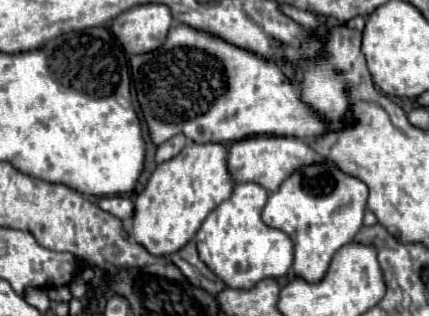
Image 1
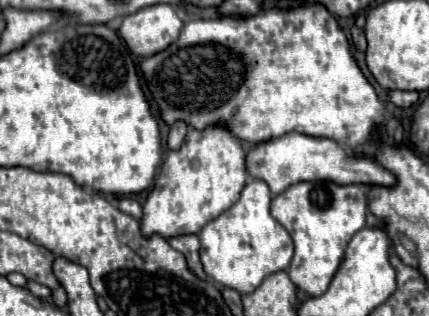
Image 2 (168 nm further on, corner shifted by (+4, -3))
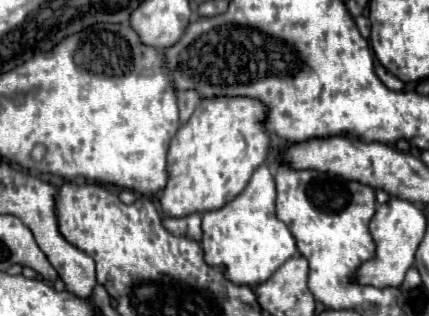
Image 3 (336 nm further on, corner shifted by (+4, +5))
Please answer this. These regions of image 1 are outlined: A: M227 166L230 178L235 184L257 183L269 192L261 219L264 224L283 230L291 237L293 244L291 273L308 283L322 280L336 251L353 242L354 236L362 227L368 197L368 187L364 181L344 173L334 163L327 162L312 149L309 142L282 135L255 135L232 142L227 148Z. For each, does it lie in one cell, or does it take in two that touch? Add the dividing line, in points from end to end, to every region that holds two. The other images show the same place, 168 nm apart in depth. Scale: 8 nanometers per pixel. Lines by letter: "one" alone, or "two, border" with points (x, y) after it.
A: two, border (324, 159), (322, 162), (311, 162), (299, 166), (275, 191), (269, 192)

